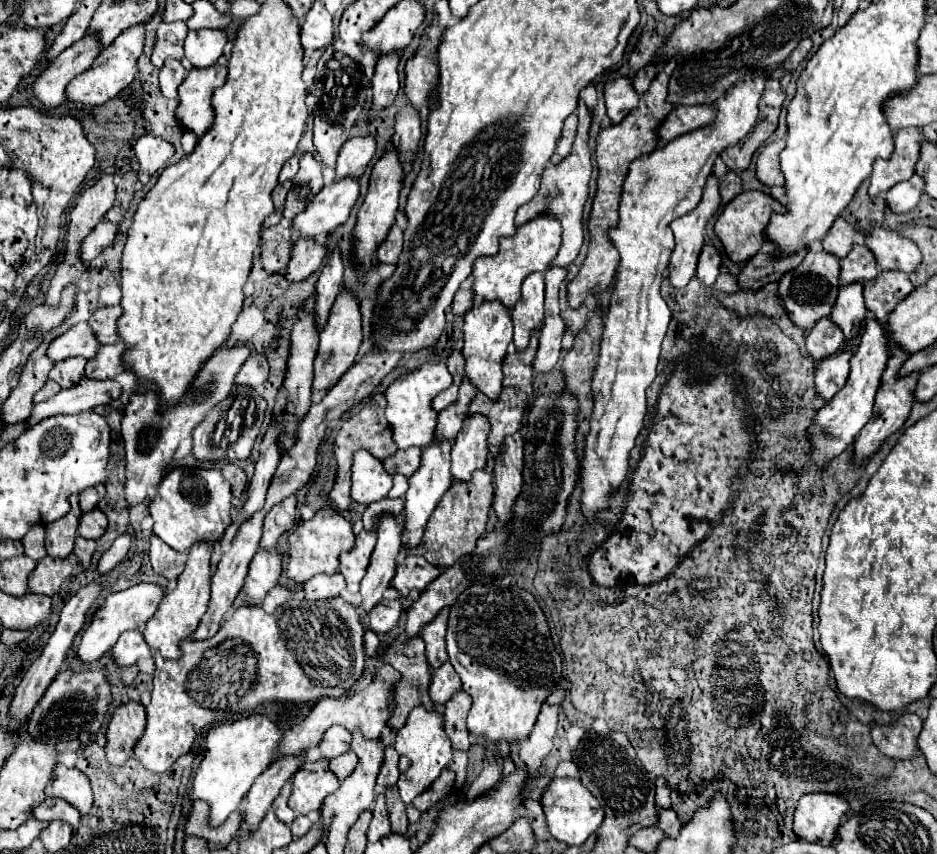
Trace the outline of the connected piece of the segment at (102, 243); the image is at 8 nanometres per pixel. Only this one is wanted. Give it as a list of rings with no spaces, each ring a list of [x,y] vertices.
[[[101,222],[95,232],[91,232],[91,236],[87,236],[87,240],[83,240],[81,244],[81,258],[85,262],[91,262],[95,256],[99,256],[107,246],[113,244],[113,240],[119,234],[119,224],[113,222]]]

